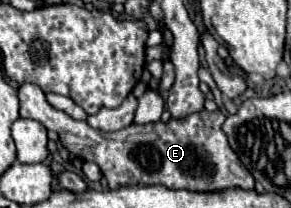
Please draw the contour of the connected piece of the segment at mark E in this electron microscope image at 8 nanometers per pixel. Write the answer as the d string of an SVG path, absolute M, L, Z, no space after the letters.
M23 83L19 87L21 117L35 119L51 131L59 133L61 143L79 159L93 161L101 167L111 189L127 185L165 185L169 189L189 191L217 191L227 187L253 189L251 173L241 165L237 153L229 147L229 141L221 129L225 115L221 111L199 111L181 121L169 119L169 123L129 125L121 131L105 133L87 125L87 121L75 121L65 111L55 109L39 85Z

